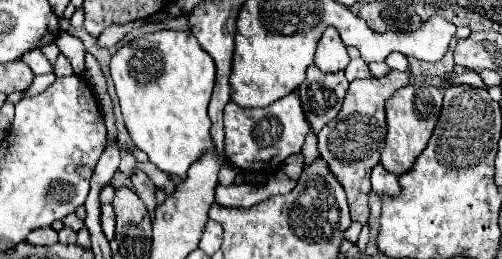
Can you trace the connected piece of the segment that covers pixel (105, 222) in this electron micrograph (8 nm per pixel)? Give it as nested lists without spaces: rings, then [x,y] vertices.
[[[104,204],[102,206],[102,230],[106,234],[108,240],[114,238],[114,228],[116,228],[116,214],[112,204]]]

